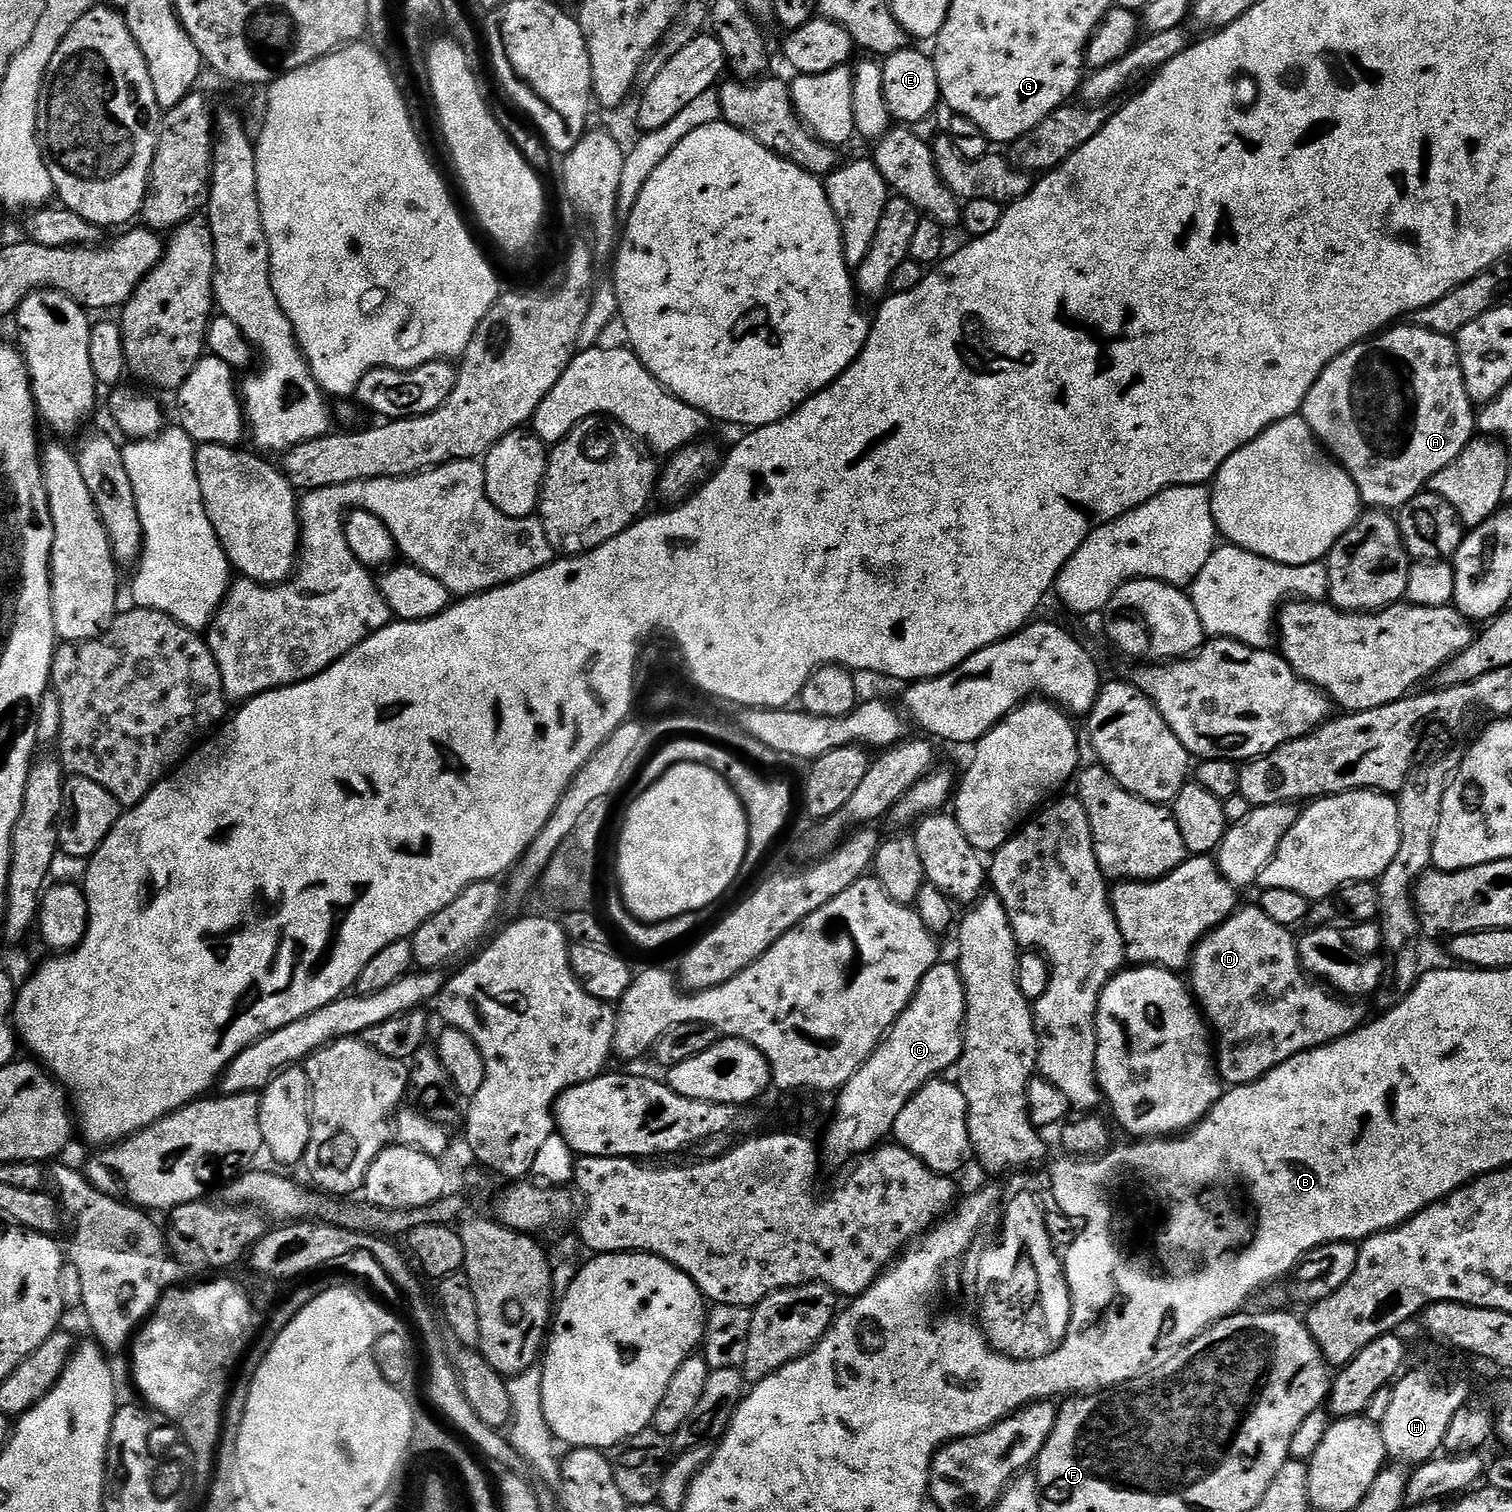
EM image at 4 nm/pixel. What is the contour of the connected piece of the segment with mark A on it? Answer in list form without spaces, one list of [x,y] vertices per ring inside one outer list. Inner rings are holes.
[[[1400,326],[1389,327],[1387,330],[1381,331],[1375,338],[1369,338],[1363,344],[1356,344],[1338,358],[1334,358],[1334,362],[1330,362],[1330,366],[1326,366],[1326,370],[1322,370],[1318,382],[1314,382],[1310,394],[1306,394],[1302,409],[1303,418],[1310,426],[1312,433],[1316,435],[1316,439],[1324,445],[1332,459],[1347,470],[1354,486],[1358,486],[1361,501],[1372,510],[1399,510],[1403,508],[1406,502],[1410,502],[1410,498],[1414,498],[1431,485],[1434,474],[1438,474],[1438,470],[1450,466],[1450,462],[1454,462],[1454,458],[1458,458],[1458,454],[1462,454],[1462,450],[1478,432],[1478,412],[1472,399],[1466,394],[1466,382],[1462,374],[1455,339],[1442,334],[1434,334],[1425,328],[1396,327]]]

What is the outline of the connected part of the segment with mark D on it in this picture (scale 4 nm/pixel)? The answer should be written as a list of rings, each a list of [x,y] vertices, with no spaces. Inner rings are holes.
[[[1258,906],[1252,908],[1237,907],[1230,918],[1226,918],[1226,922],[1222,922],[1214,930],[1210,930],[1197,944],[1196,949],[1192,951],[1190,961],[1190,973],[1192,972],[1192,980],[1190,979],[1190,991],[1207,1023],[1210,1025],[1211,1031],[1214,1033],[1214,1067],[1223,1083],[1228,1086],[1237,1084],[1249,1084],[1258,1078],[1262,1078],[1270,1070],[1274,1070],[1278,1066],[1282,1066],[1282,1062],[1286,1062],[1290,1058],[1294,1058],[1303,1052],[1309,1052],[1312,1048],[1321,1048],[1323,1044],[1332,1044],[1338,1038],[1348,1036],[1356,1031],[1357,1028],[1363,1028],[1369,1019],[1367,1003],[1357,1002],[1355,999],[1341,999],[1333,989],[1325,986],[1319,979],[1313,978],[1304,970],[1304,963],[1300,961],[1300,945],[1297,937],[1294,935],[1293,929],[1286,926],[1278,926],[1278,922],[1274,922],[1267,916]]]

